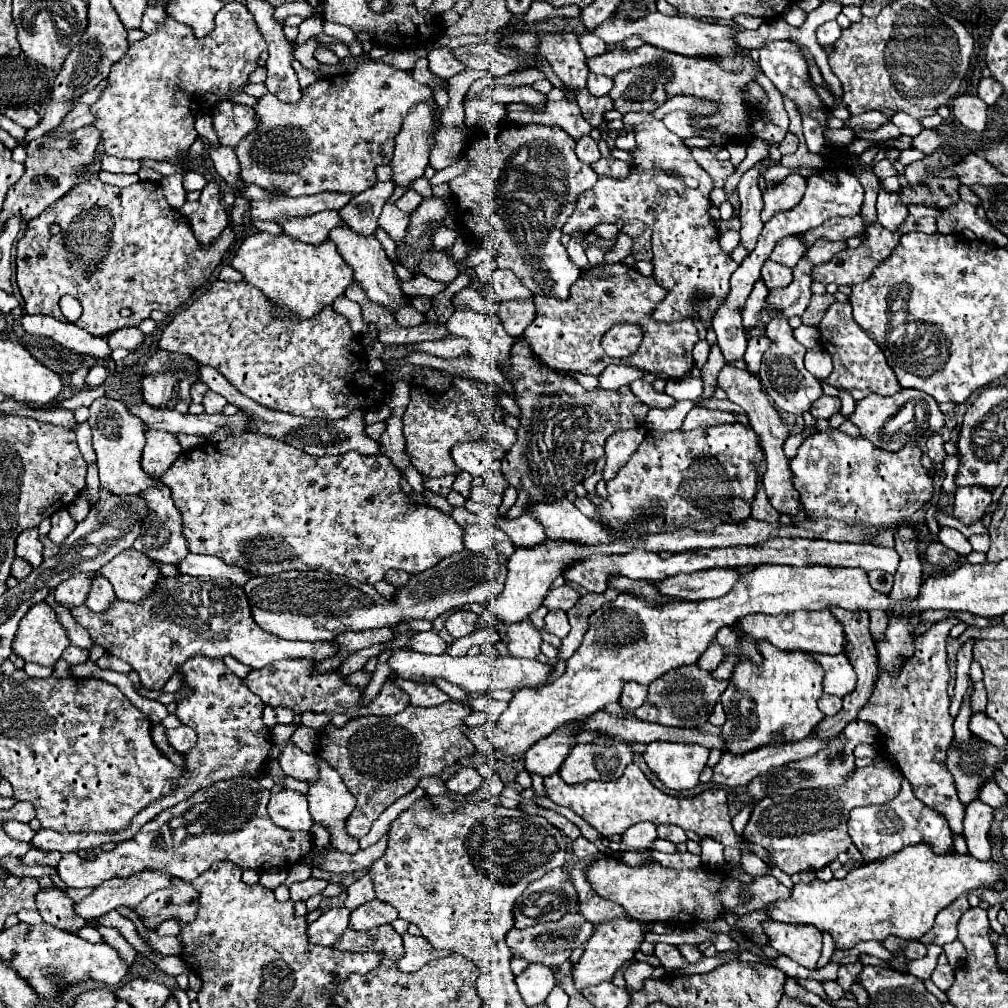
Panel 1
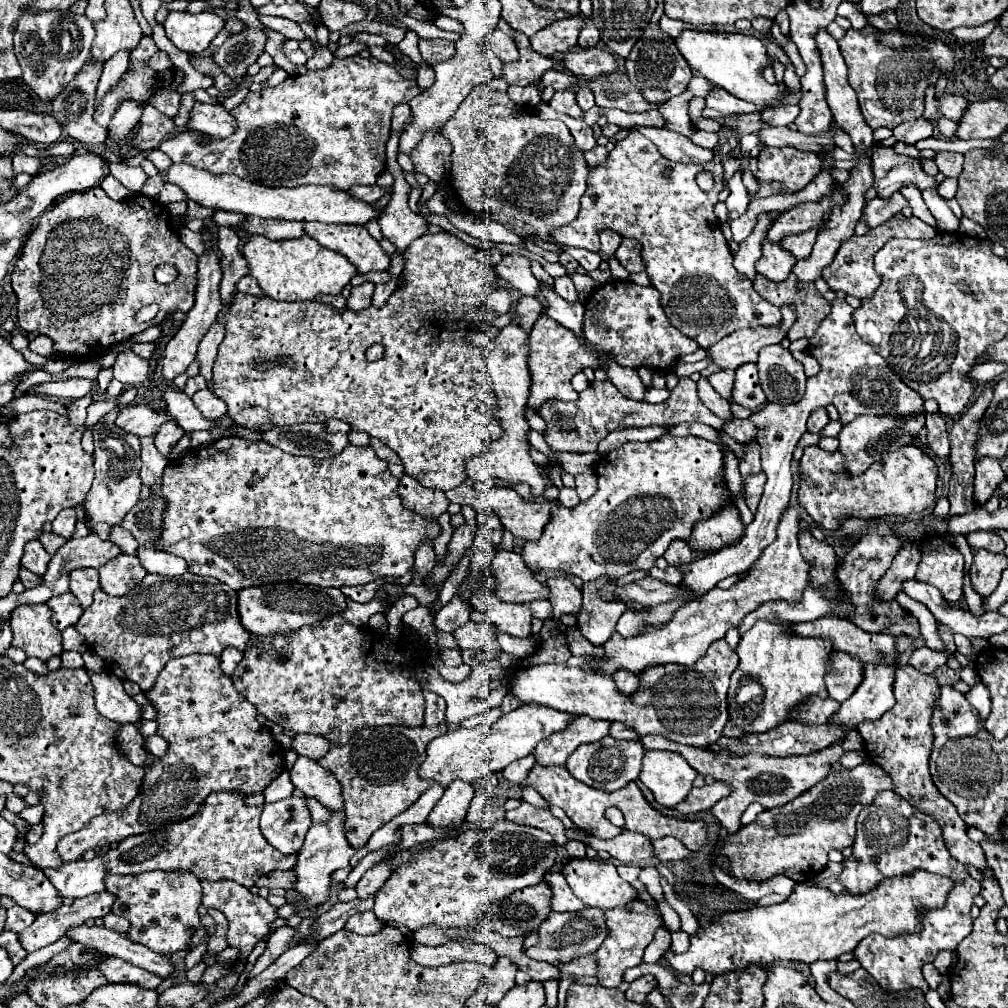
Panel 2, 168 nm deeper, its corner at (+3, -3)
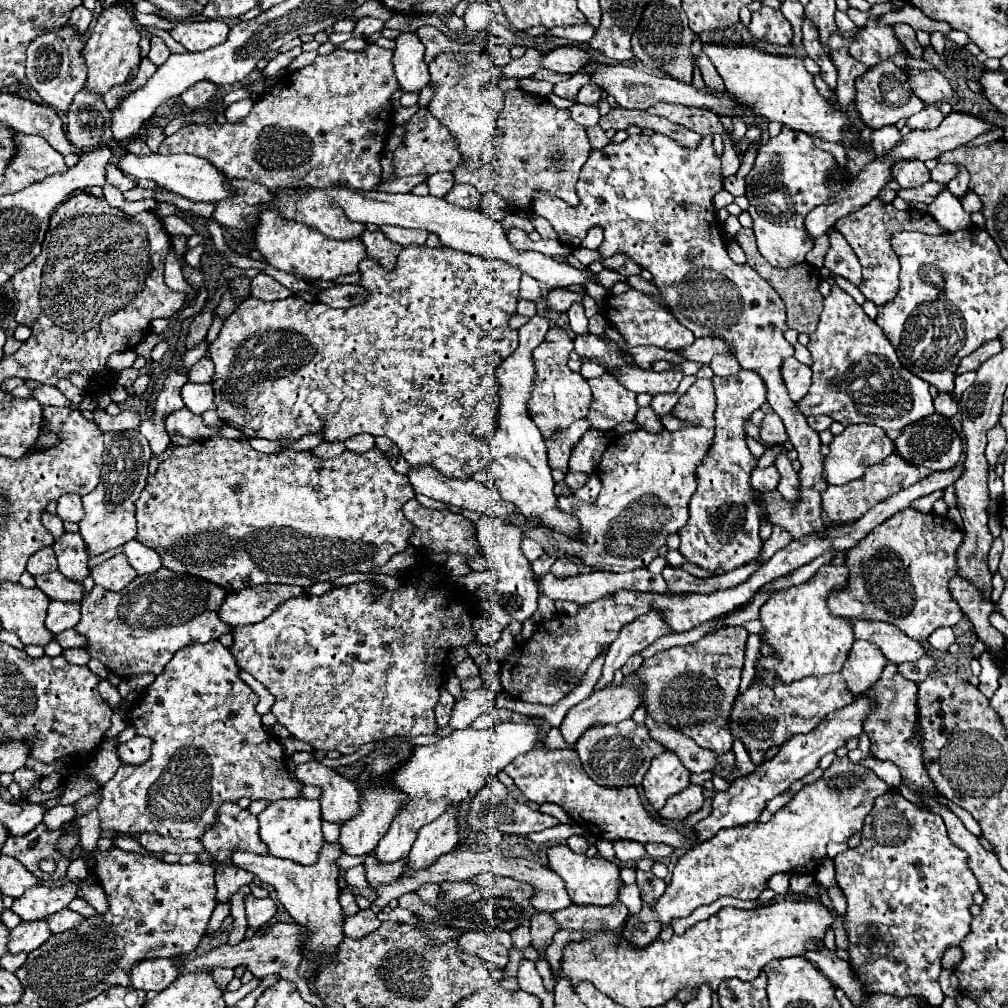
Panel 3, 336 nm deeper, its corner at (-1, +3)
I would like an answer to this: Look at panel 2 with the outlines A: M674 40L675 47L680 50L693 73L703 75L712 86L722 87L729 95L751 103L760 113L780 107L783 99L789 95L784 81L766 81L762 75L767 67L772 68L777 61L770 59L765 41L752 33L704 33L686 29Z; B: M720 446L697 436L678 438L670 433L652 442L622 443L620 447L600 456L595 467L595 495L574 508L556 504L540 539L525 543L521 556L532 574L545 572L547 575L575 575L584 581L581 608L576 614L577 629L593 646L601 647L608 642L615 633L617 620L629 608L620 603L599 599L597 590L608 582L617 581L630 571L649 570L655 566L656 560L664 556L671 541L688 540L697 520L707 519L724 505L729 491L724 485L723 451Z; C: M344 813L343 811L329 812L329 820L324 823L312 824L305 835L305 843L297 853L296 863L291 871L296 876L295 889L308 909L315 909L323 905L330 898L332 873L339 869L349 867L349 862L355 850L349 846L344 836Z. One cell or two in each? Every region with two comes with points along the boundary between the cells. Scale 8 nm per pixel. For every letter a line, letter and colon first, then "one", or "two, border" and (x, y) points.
A: one
B: two, border (611, 581), (607, 577), (601, 577), (593, 581), (584, 582)
C: one

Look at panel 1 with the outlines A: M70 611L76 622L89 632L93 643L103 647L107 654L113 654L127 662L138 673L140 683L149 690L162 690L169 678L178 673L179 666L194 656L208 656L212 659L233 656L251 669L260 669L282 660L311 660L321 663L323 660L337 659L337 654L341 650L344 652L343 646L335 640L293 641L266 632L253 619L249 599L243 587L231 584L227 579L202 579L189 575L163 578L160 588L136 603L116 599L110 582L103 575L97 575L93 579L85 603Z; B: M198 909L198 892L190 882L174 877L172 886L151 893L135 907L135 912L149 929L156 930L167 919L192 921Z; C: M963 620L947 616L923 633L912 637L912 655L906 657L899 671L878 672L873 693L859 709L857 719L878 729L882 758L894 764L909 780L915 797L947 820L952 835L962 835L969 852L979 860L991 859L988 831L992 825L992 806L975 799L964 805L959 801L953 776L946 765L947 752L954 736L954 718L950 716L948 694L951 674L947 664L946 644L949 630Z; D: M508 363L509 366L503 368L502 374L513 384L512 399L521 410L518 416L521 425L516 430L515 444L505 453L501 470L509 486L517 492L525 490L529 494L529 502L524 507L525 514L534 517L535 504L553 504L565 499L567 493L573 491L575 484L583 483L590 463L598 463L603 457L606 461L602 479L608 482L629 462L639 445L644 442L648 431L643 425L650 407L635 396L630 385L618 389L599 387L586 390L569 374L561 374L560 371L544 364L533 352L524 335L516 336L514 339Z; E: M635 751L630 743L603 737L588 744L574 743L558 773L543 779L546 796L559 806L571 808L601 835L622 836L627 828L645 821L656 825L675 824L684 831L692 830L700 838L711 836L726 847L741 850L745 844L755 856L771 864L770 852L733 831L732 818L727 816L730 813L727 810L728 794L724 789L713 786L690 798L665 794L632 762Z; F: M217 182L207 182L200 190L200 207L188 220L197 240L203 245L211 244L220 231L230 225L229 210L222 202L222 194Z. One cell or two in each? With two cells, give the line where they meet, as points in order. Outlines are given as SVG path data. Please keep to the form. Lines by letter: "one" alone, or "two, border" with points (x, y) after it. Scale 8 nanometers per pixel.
A: two, border (115, 598), (112, 604), (104, 611), (95, 611), (83, 603)
B: one
C: two, border (966, 805), (962, 819), (962, 835)
D: two, border (642, 426), (616, 431), (604, 443), (604, 456)
E: two, border (632, 762), (618, 777), (610, 780), (590, 779), (565, 783), (558, 773)
F: one

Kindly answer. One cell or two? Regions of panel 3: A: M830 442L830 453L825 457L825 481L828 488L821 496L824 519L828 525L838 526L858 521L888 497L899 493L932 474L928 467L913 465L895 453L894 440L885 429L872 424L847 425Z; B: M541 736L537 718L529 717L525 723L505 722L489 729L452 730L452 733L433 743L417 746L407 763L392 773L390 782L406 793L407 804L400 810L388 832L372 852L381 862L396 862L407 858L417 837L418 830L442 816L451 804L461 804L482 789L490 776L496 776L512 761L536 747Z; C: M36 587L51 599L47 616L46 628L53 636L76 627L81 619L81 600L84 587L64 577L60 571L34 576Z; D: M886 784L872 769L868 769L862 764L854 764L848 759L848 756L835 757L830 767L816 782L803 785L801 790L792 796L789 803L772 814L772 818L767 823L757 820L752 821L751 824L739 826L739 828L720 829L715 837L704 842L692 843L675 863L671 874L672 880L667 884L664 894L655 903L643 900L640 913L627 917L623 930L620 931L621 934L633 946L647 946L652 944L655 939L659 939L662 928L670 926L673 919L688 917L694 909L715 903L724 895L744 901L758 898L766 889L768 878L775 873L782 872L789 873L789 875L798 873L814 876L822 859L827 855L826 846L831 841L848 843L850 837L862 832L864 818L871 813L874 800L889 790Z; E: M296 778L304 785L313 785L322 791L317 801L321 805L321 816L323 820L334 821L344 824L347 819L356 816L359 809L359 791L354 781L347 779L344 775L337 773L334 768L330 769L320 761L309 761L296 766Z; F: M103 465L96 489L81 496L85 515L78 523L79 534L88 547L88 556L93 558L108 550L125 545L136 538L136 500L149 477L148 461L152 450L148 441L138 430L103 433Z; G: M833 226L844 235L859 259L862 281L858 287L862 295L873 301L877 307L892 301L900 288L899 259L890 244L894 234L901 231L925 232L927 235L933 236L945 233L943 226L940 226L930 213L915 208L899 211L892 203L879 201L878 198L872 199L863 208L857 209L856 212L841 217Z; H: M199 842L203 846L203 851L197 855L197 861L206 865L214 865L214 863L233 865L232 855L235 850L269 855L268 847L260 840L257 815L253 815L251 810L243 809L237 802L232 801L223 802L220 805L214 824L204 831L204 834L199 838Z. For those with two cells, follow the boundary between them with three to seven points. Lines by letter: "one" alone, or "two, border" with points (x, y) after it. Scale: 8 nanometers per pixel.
A: two, border (894, 452), (872, 464), (858, 478), (843, 484), (828, 484)
B: one
C: two, border (51, 600), (66, 600), (80, 601)
D: one
E: one
F: one
G: one
H: one

